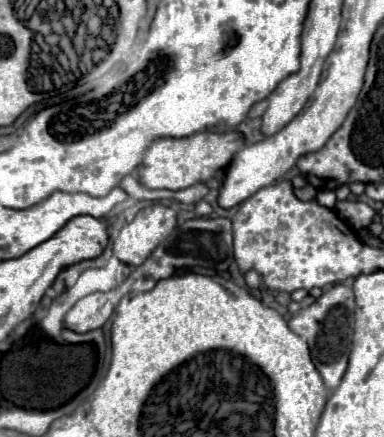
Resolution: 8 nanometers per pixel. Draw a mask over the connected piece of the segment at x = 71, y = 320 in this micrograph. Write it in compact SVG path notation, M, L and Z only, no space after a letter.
M120 286L110 292L94 292L82 300L78 300L74 304L74 308L64 316L64 322L62 322L64 328L68 328L76 334L84 334L84 332L102 328L126 292L128 292L128 288Z

